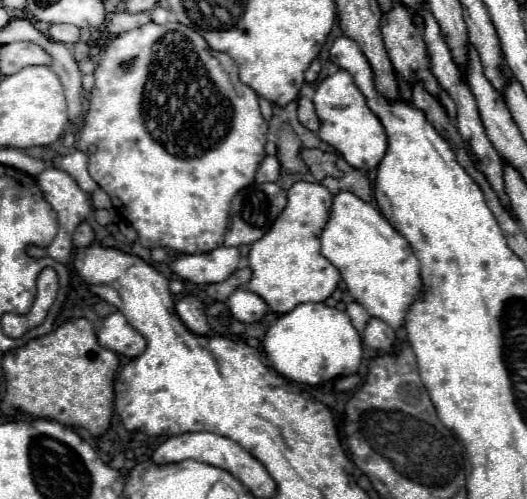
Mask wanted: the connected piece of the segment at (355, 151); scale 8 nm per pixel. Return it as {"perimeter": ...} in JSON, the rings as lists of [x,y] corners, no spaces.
{"perimeter":[[[337,71],[335,75],[327,77],[319,83],[313,103],[321,121],[321,129],[317,133],[319,139],[337,149],[351,167],[365,173],[377,169],[387,151],[387,135],[377,115],[367,107],[365,97],[355,87],[353,77],[347,71]]]}

